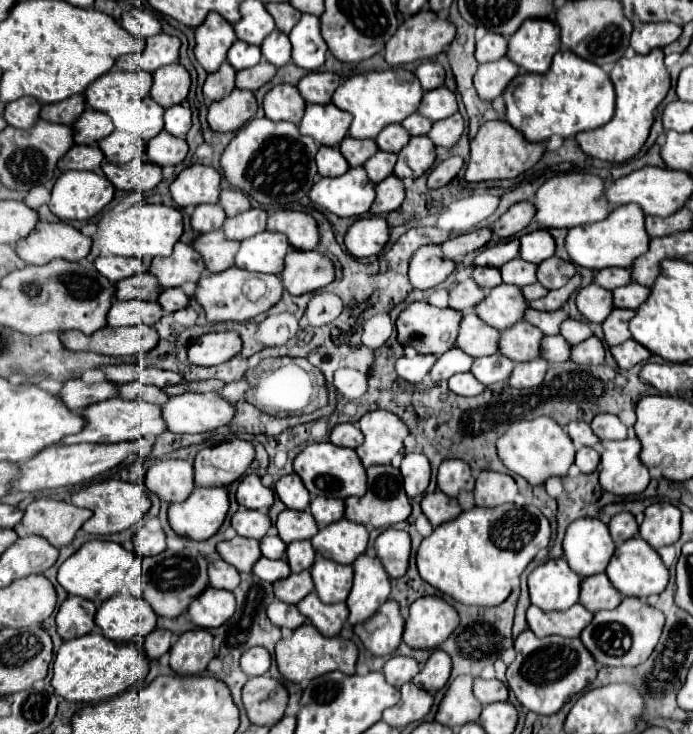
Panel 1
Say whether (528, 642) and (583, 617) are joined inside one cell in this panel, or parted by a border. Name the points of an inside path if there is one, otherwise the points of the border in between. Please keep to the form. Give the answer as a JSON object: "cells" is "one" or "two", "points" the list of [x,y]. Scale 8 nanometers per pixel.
{"cells":"two","points":[[528,629],[531,629],[539,638],[544,638],[545,636],[552,635],[564,636],[565,638],[580,637]]}

